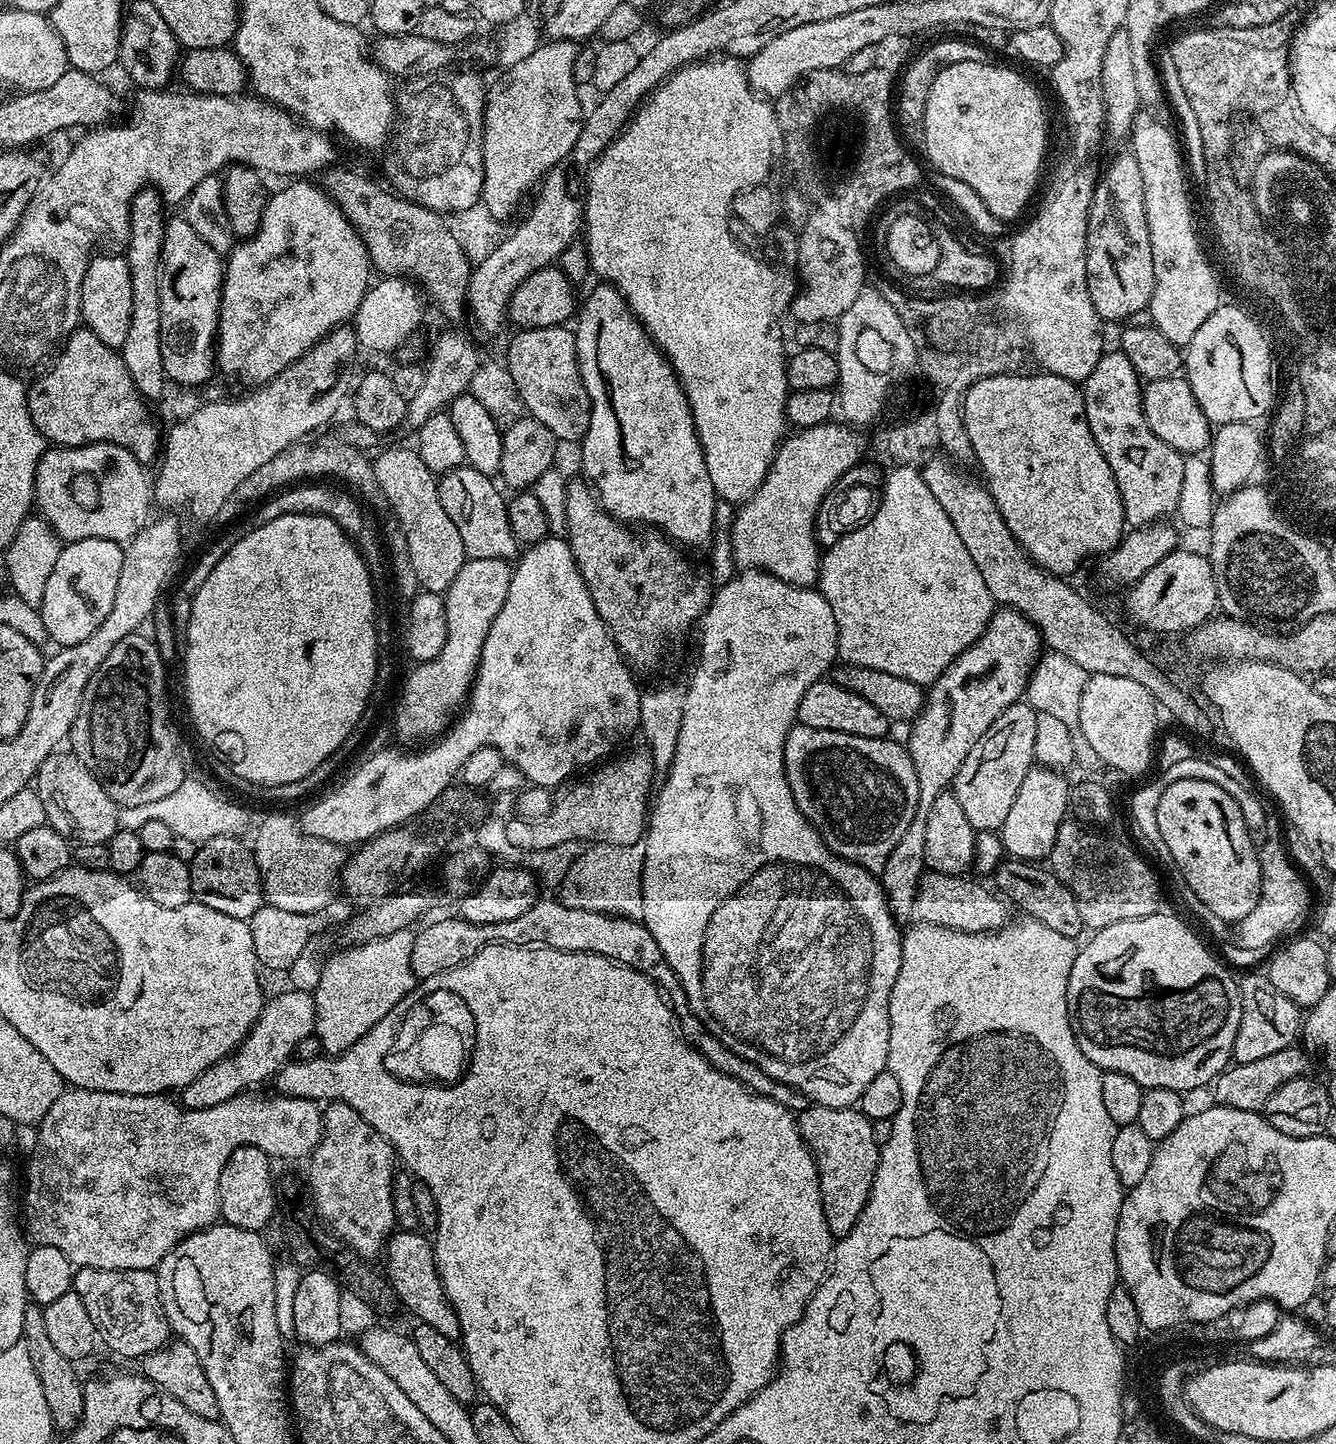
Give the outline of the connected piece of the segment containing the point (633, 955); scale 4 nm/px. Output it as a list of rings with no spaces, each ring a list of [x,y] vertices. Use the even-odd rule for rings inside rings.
[[[540,898],[533,908],[526,910],[526,914],[522,914],[522,918],[514,918],[510,922],[471,924],[463,918],[455,919],[436,920],[433,924],[425,923],[419,929],[421,932],[415,933],[410,966],[412,973],[420,980],[450,970],[459,964],[465,964],[487,944],[515,944],[543,946],[567,952],[593,952],[646,974],[661,989],[676,990],[680,986],[662,950],[658,950],[658,942],[654,942],[654,934],[650,934],[650,930],[646,930],[646,926],[639,919],[629,918],[624,914],[578,910],[574,906],[561,904],[556,898],[552,900]]]

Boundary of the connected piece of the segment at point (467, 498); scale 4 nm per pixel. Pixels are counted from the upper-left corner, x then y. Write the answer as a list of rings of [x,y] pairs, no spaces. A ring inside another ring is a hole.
[[[461,466],[452,472],[445,472],[439,477],[440,497],[446,514],[458,526],[458,535],[462,538],[465,557],[498,558],[511,561],[514,541],[510,522],[508,521],[508,505],[506,496],[496,489],[497,481],[478,470]]]

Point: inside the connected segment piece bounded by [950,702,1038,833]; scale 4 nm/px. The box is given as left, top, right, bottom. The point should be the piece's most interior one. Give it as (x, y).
(988, 781)

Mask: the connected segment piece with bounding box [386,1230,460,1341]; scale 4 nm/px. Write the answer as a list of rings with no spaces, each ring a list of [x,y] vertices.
[[[393,1231],[392,1237],[386,1245],[386,1257],[388,1256],[388,1268],[386,1267],[386,1279],[396,1292],[397,1301],[404,1304],[417,1317],[419,1323],[426,1326],[434,1326],[438,1334],[446,1334],[446,1338],[460,1340],[460,1323],[458,1314],[446,1294],[446,1290],[440,1281],[438,1266],[436,1265],[436,1250],[431,1239],[424,1236],[423,1231],[402,1232]]]

